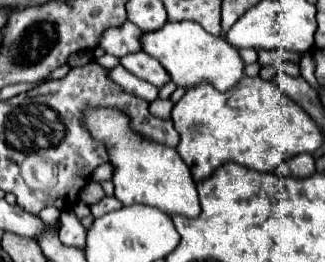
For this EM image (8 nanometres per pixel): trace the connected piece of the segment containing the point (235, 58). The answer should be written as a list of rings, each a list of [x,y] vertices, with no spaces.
[[[185,20],[185,22],[167,22],[163,30],[155,30],[151,34],[143,34],[141,38],[143,50],[157,58],[159,64],[171,74],[171,80],[177,86],[193,88],[197,84],[209,82],[217,90],[225,92],[231,90],[239,78],[245,78],[245,62],[239,56],[239,50],[233,48],[225,38],[207,34],[199,24]]]

